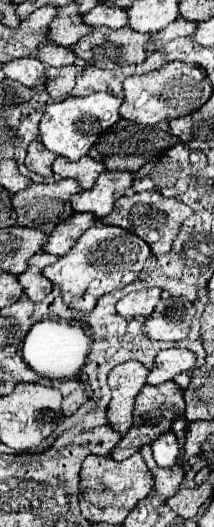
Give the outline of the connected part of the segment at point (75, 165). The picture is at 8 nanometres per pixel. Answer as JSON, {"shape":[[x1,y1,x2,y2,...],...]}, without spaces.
{"shape":[[58,157,52,165,54,173,60,177,72,177,80,183,82,189,92,189,96,183,96,177,106,171,106,165,102,161,96,161,92,157,82,157,80,161,68,161,66,157]]}

